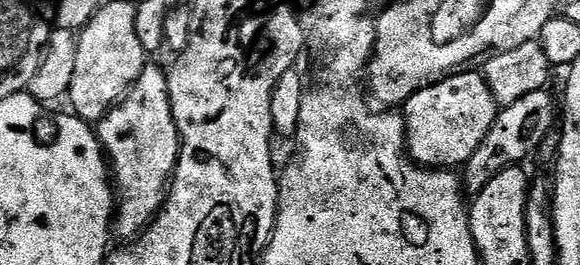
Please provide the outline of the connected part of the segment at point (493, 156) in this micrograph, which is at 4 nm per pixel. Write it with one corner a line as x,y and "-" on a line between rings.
543,88
536,92
528,92
528,96
523,96
521,100
516,100
516,104
508,104
501,107
498,115
494,118
492,128
488,128
488,136
480,144
476,152
472,152
470,159
464,164
464,190
467,195
476,196
484,192
488,180
500,172
504,172
509,166
516,166
525,163
525,158
530,158
546,142
546,137
550,133
553,135
556,130
556,98
549,94
549,89

